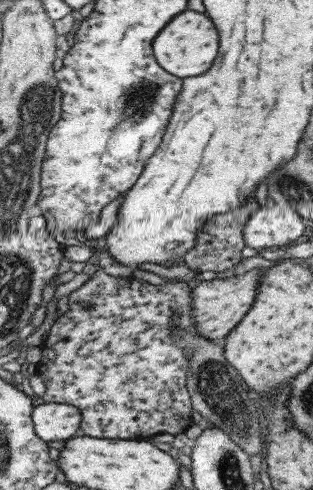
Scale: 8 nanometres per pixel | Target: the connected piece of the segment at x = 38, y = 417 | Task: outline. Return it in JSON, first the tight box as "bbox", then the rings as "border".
{"bbox":[32,403,80,442],"border":[[[43,403],[32,408],[33,432],[44,442],[65,441],[80,430],[80,410],[65,403]]]}

